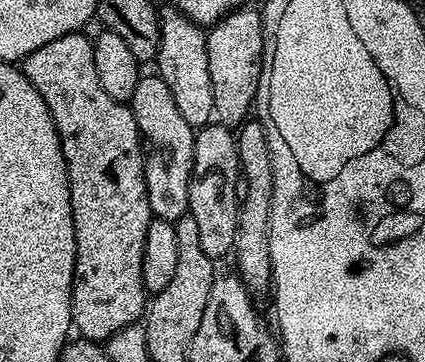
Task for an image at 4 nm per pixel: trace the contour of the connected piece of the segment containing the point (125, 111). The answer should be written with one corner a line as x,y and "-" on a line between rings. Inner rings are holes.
81,31
69,32
48,42
48,46
40,46
40,50
28,54
21,61
20,67
32,86
36,86
40,98
44,98
66,159
76,234
74,293
70,303
72,328
83,340
104,342
116,334
116,330
139,323
148,307
148,293
142,281
142,263
144,238
152,217
146,189
144,140
129,103
111,98
104,91
104,86
100,86
100,78
96,74
94,41
82,36

